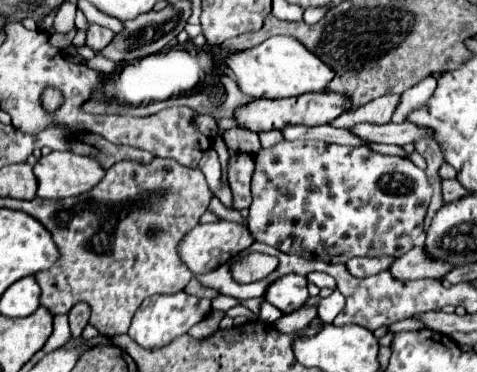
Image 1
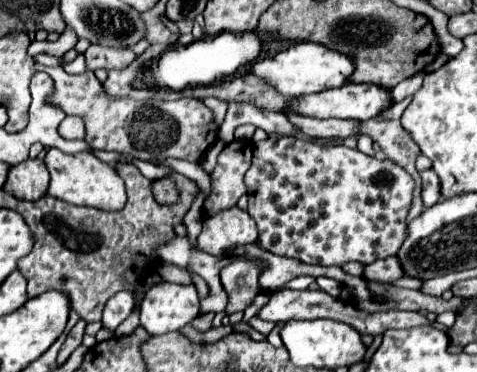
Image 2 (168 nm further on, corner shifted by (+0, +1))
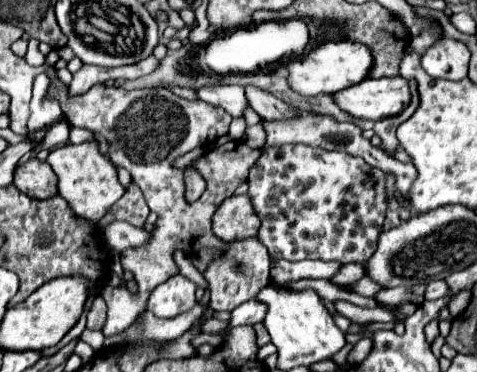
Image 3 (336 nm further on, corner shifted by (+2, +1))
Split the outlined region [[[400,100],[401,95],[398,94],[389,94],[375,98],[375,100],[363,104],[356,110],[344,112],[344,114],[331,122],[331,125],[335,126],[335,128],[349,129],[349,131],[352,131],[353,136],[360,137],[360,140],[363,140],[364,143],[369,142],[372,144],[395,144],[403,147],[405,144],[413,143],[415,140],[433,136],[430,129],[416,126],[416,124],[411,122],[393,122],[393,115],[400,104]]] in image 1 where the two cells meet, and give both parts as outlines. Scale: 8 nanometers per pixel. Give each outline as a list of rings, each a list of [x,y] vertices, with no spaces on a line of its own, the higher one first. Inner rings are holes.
[[[389,94],[375,98],[367,104],[363,104],[356,110],[344,112],[338,116],[333,122],[332,126],[335,128],[349,129],[351,126],[356,126],[358,123],[372,123],[372,124],[386,124],[393,121],[393,115],[399,106],[401,95]]]
[[[390,121],[381,125],[368,122],[358,123],[356,126],[349,127],[349,131],[352,131],[353,136],[360,137],[364,143],[395,144],[402,147],[415,140],[433,136],[430,129],[407,121],[401,123]]]

